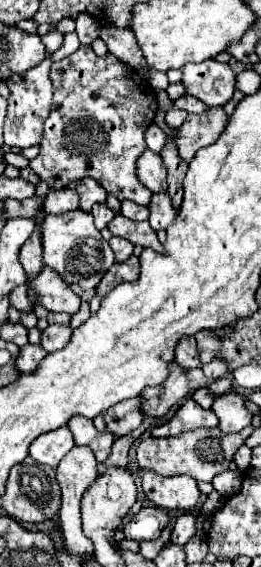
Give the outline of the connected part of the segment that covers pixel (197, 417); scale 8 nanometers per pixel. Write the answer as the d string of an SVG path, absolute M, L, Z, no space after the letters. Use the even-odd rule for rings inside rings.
M188 398L168 422L152 428L152 436L170 438L170 436L178 436L182 432L190 432L196 428L212 428L212 426L218 426L216 414L212 410L204 410L204 408L196 406L196 402L192 398Z

